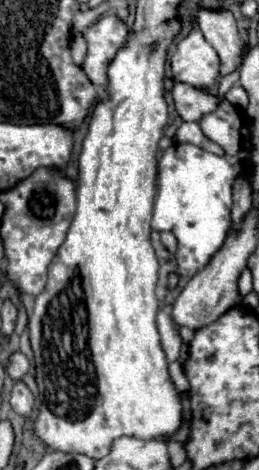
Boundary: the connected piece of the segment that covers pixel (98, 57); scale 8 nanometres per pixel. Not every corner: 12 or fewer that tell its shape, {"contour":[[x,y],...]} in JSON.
{"contour":[[106,16],[84,30],[84,72],[108,84],[108,64],[128,40],[128,26]]}

